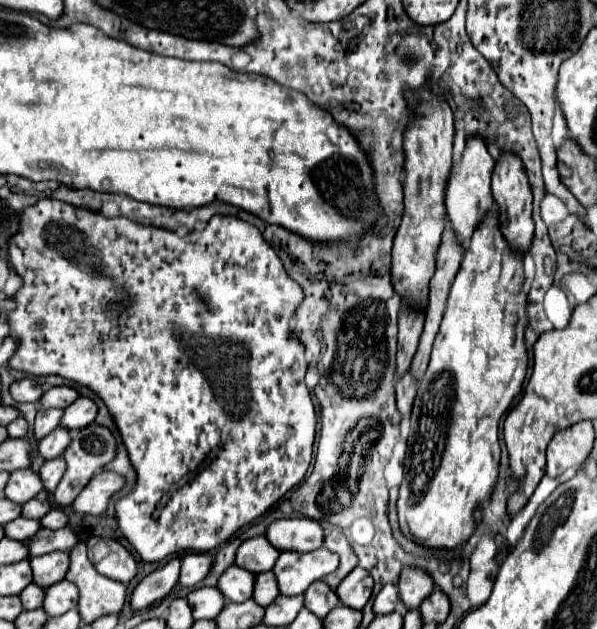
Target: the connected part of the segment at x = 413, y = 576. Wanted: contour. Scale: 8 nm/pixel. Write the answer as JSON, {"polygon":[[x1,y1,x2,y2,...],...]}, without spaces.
{"polygon":[[413,567,403,569,397,587,399,587,399,599,409,611,419,609,423,599,427,599,427,595,431,595,431,591,435,589,433,579,425,571]]}

